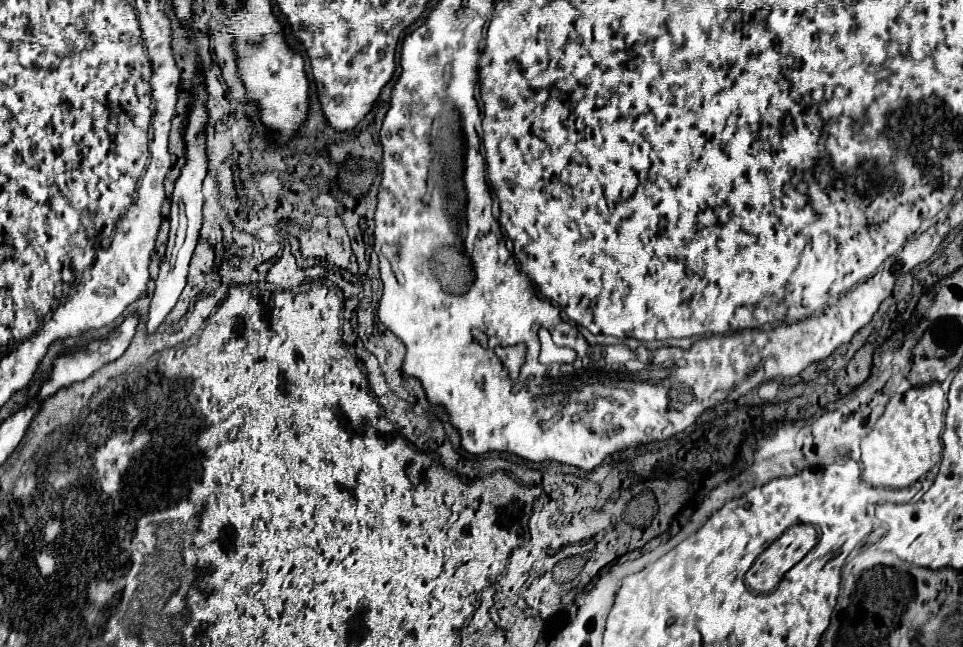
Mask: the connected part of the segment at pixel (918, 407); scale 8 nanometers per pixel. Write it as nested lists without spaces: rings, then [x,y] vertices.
[[[937,382],[909,388],[903,396],[893,396],[873,430],[861,440],[863,480],[879,488],[907,488],[927,474],[941,458],[945,410],[945,392]]]

